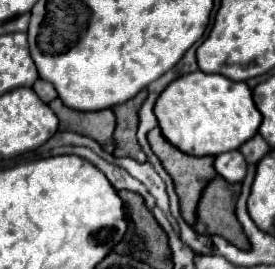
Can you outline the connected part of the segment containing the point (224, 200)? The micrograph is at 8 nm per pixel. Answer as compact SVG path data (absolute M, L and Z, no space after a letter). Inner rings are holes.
M219 175L207 183L197 205L195 229L207 235L221 235L239 249L249 249L249 241L235 217L237 185L227 183Z

